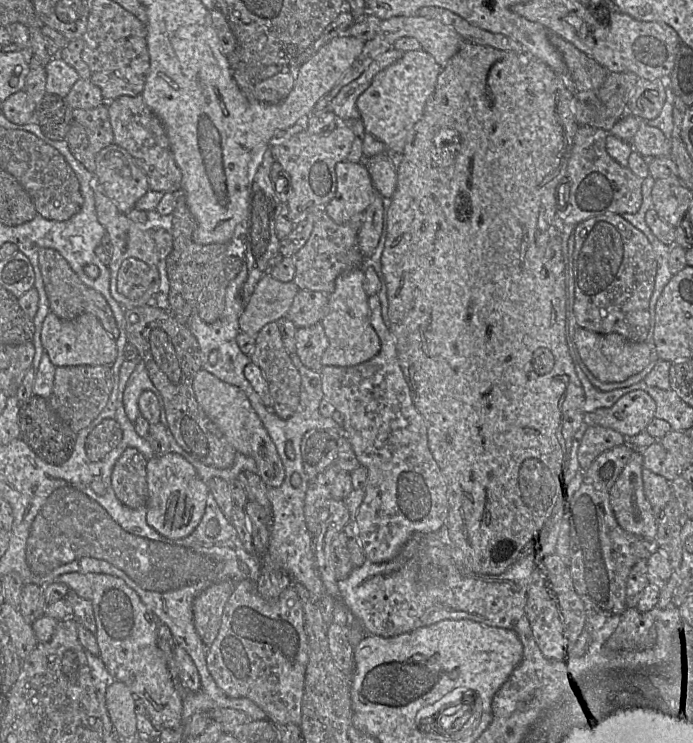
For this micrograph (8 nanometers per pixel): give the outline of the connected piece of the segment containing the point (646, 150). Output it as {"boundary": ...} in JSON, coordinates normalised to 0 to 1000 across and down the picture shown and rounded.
{"boundary":[[[928,167],[911,190],[928,213],[968,211],[968,188],[948,171]]]}

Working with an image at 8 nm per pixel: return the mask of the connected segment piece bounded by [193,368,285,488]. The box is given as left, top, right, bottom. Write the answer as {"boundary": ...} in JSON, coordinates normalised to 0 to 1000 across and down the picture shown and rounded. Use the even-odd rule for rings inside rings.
{"boundary":[[[289,497],[278,511],[283,538],[303,567],[319,580],[341,608],[362,615],[372,630],[372,641],[387,657],[405,654],[411,645],[411,631],[398,600],[362,546],[355,530],[341,520],[315,510],[294,497]]]}

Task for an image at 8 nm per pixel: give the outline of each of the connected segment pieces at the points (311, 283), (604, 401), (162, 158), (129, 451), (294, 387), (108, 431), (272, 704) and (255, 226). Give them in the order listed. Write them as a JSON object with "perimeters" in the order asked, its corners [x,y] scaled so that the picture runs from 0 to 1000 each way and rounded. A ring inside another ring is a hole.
{"perimeters":[[[[468,280],[452,284],[455,300],[440,330],[421,345],[426,355],[423,380],[433,390],[459,392],[476,397],[483,388],[483,378],[492,369],[528,357],[528,347],[517,331],[517,311],[504,300],[485,301]]],[[[830,493],[830,501],[844,529],[844,540],[841,545],[844,557],[851,557],[866,549],[883,548],[899,532],[911,526],[929,525],[934,528],[935,518],[929,511],[905,522],[883,526],[866,526],[851,515],[837,493]]],[[[173,129],[163,136],[152,136],[163,176],[163,192],[180,201],[196,222],[211,236],[215,253],[229,258],[258,260],[263,231],[253,218],[240,174],[234,163],[211,141],[206,131]]],[[[183,603],[165,626],[160,653],[170,673],[189,685],[211,680],[212,619],[195,603]]],[[[398,433],[384,436],[369,451],[368,468],[359,479],[384,510],[394,538],[391,552],[405,564],[418,563],[429,552],[433,537],[434,506],[413,471]]],[[[149,565],[124,591],[124,611],[127,616],[133,622],[147,619],[172,599],[176,590],[177,580],[167,565]]],[[[352,779],[341,785],[328,808],[313,857],[297,883],[303,907],[313,923],[333,939],[356,939],[374,950],[395,976],[433,976],[440,904],[446,867],[439,847],[436,810],[423,789],[413,790],[398,808],[382,808],[371,794],[371,782]]],[[[387,199],[380,215],[368,233],[364,244],[359,279],[354,292],[354,354],[358,362],[358,373],[349,386],[349,402],[358,405],[367,392],[367,388],[375,374],[388,366],[388,357],[403,342],[404,323],[398,315],[398,292],[401,277],[405,273],[397,260],[394,246],[390,238],[390,230],[395,213],[392,211],[391,199]]]]}

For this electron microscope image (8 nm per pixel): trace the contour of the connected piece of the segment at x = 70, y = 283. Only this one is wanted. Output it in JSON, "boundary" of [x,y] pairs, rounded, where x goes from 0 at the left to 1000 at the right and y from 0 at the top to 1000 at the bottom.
{"boundary":[[[72,334],[59,335],[56,359],[72,409],[72,420],[91,431],[104,431],[117,423],[133,423],[162,455],[170,456],[169,433],[152,400],[123,384],[85,339]]]}

